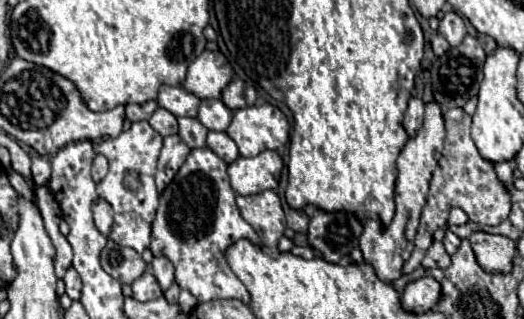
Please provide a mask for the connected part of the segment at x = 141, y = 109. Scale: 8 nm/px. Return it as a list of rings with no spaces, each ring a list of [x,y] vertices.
[[[151,100],[144,104],[128,104],[128,106],[126,106],[126,118],[128,118],[130,122],[148,120],[158,107],[156,100]]]

